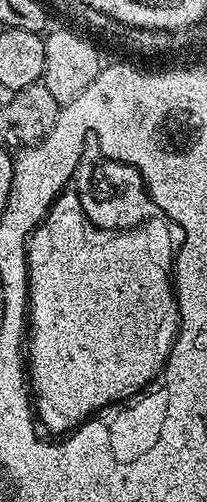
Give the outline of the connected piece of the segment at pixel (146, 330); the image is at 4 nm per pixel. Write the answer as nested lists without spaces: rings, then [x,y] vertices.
[[[71,192],[55,199],[49,213],[42,218],[40,229],[36,229],[34,247],[30,247],[30,268],[34,270],[34,335],[28,340],[28,383],[32,388],[32,406],[37,422],[43,428],[46,426],[50,431],[69,433],[81,427],[99,411],[105,411],[111,405],[121,404],[136,396],[140,385],[156,377],[156,369],[165,364],[162,355],[166,355],[166,347],[170,347],[170,335],[174,335],[174,302],[170,300],[170,287],[167,284],[169,260],[169,239],[162,223],[149,223],[147,227],[125,235],[100,233],[100,229],[93,227],[88,217],[84,217],[79,200]]]

